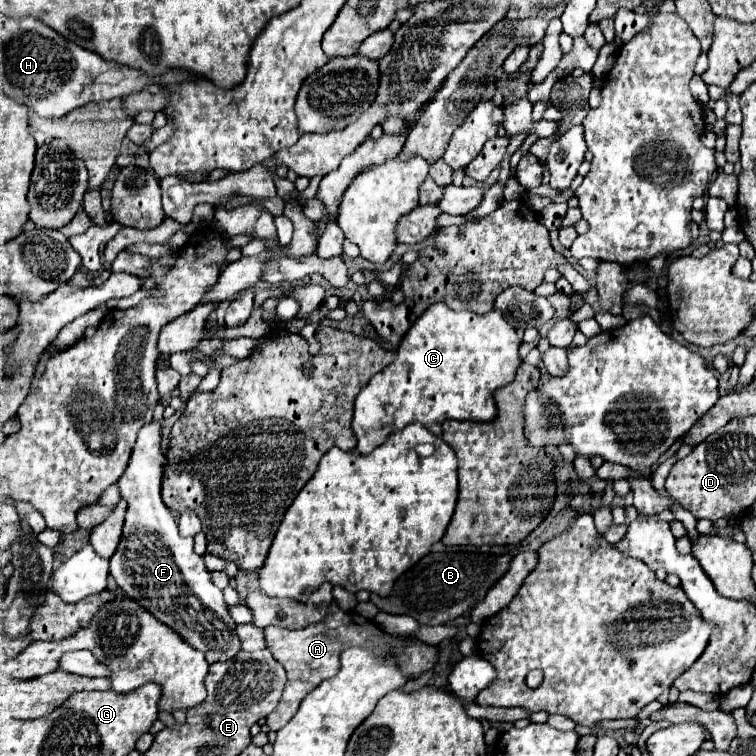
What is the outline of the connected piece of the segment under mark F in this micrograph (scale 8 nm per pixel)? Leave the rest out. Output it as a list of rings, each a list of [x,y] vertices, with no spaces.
[[[150,422],[138,432],[130,464],[118,480],[120,496],[128,502],[122,540],[110,558],[110,574],[126,596],[138,600],[166,626],[174,628],[188,644],[202,650],[208,662],[234,658],[240,650],[236,622],[228,614],[222,590],[214,586],[202,556],[194,552],[194,538],[182,538],[160,498],[162,466],[166,458],[160,450],[160,422]]]

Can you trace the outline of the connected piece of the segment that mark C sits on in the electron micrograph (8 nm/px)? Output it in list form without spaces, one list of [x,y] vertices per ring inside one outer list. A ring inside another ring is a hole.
[[[442,302],[432,304],[406,332],[402,338],[396,358],[382,372],[374,374],[370,382],[360,390],[354,404],[352,430],[358,438],[356,452],[368,454],[380,446],[394,430],[404,428],[406,424],[422,424],[432,434],[442,432],[444,420],[472,420],[472,422],[490,422],[496,416],[496,404],[492,398],[494,388],[506,386],[514,380],[518,366],[522,364],[518,356],[520,338],[516,330],[504,320],[502,312],[496,308],[486,314],[474,314],[470,310],[454,312]]]

